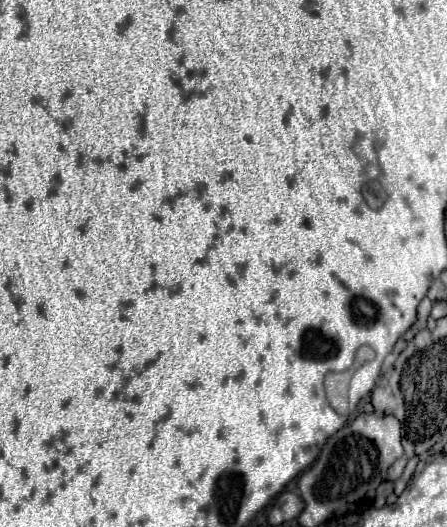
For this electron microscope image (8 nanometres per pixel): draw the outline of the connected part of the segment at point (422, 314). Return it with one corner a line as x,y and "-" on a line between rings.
425,297
425,299
419,303
419,309
417,309
417,321
415,321
413,327
411,327
413,333
419,333
419,331
425,327
429,313
431,313
431,301

